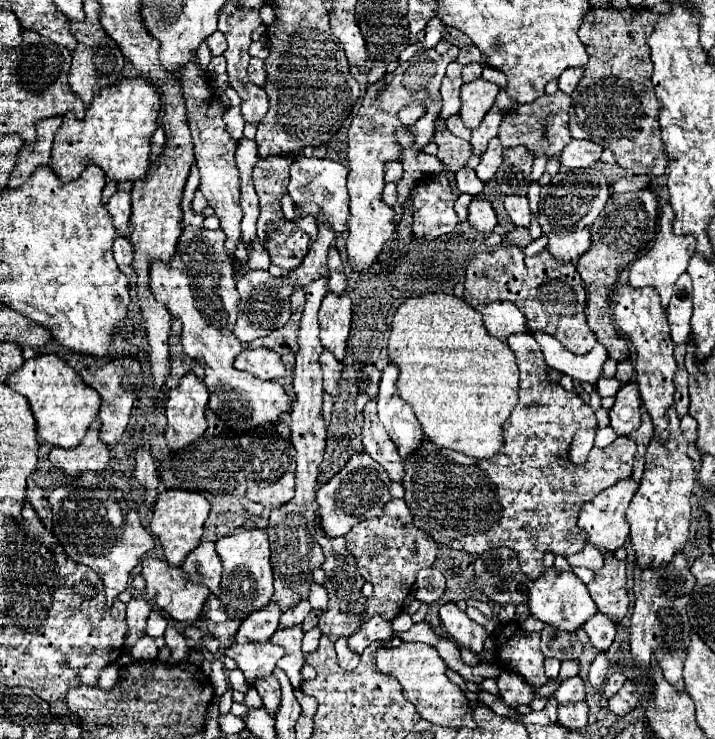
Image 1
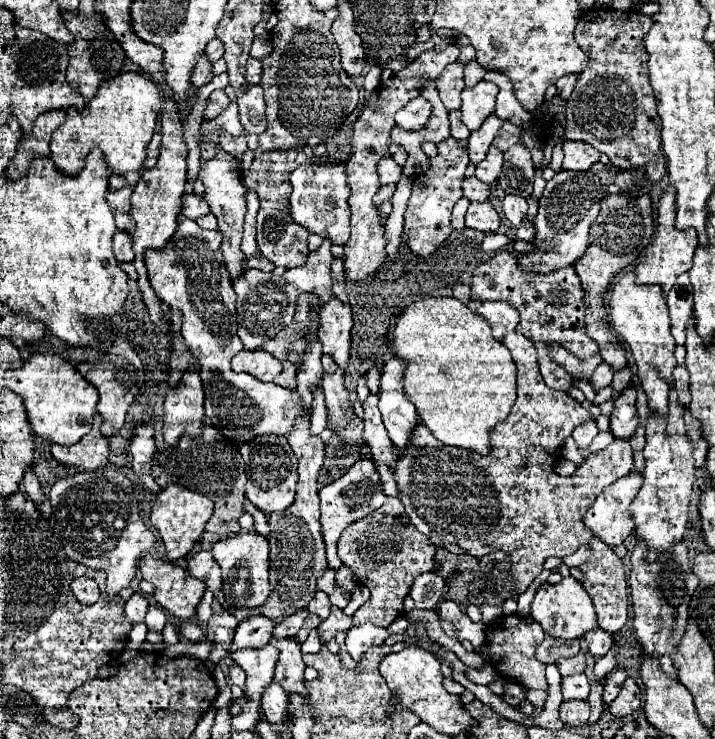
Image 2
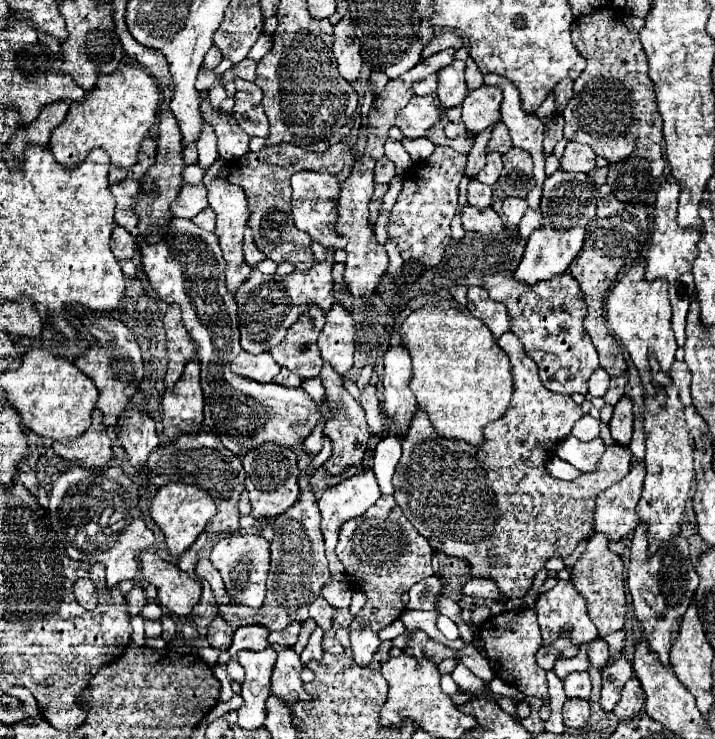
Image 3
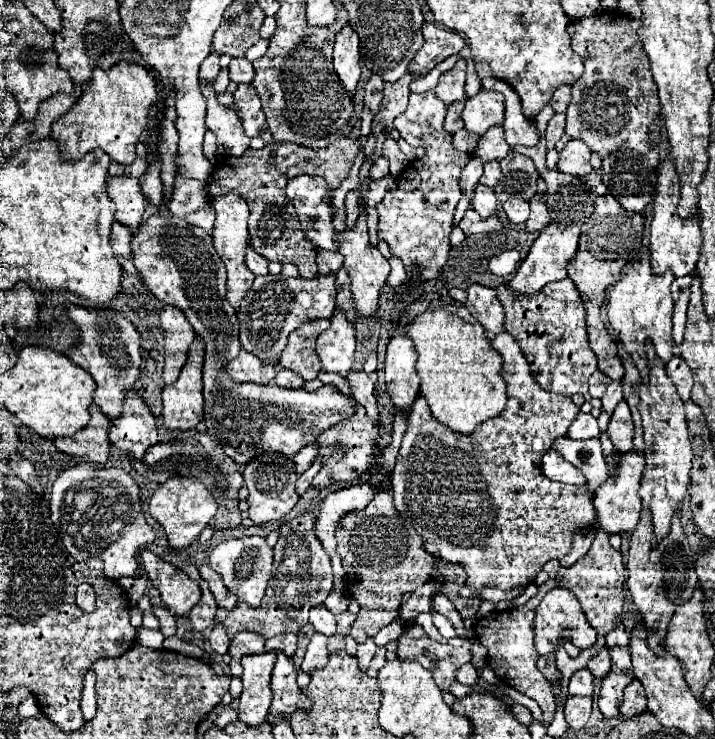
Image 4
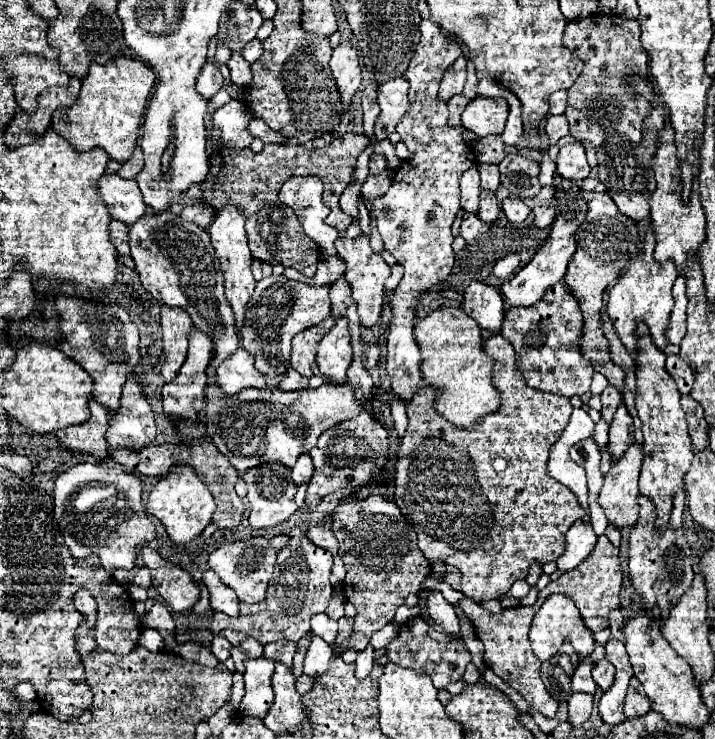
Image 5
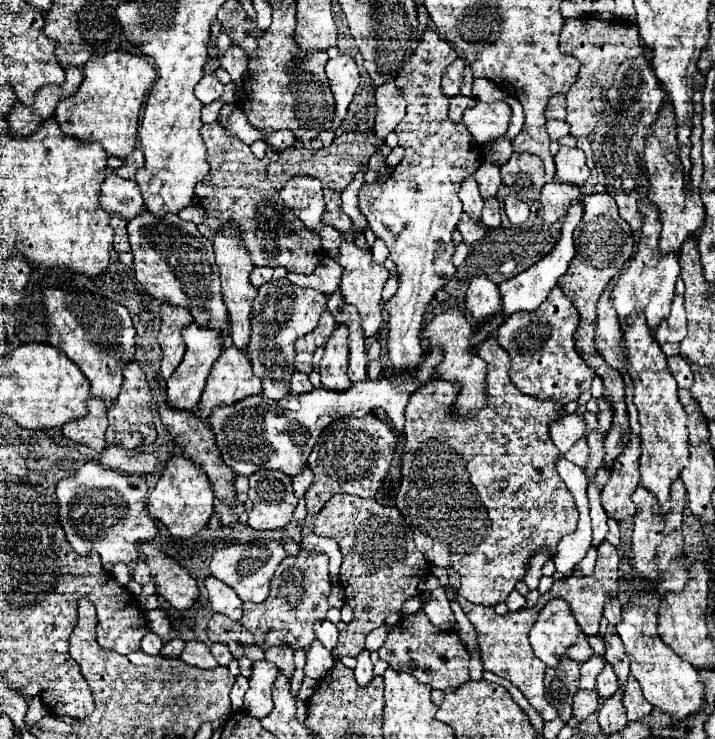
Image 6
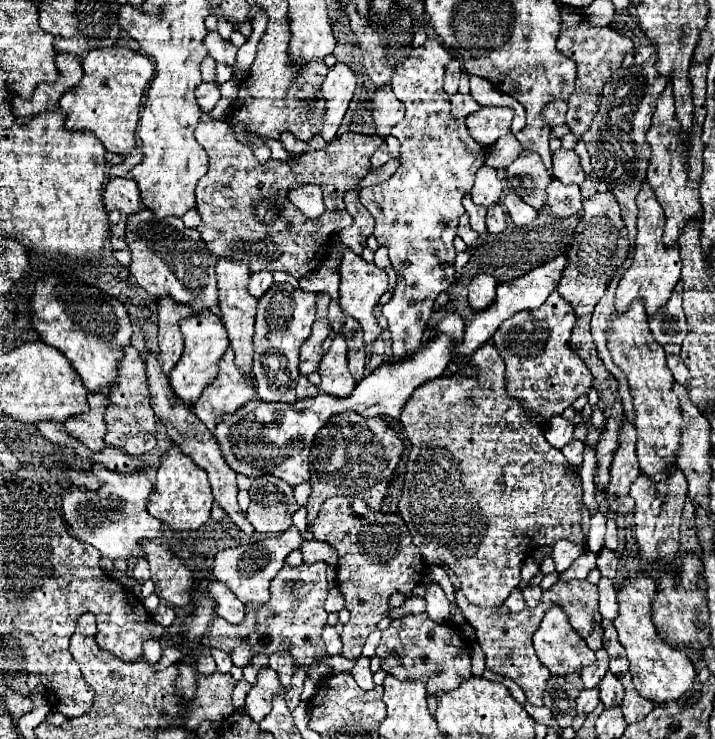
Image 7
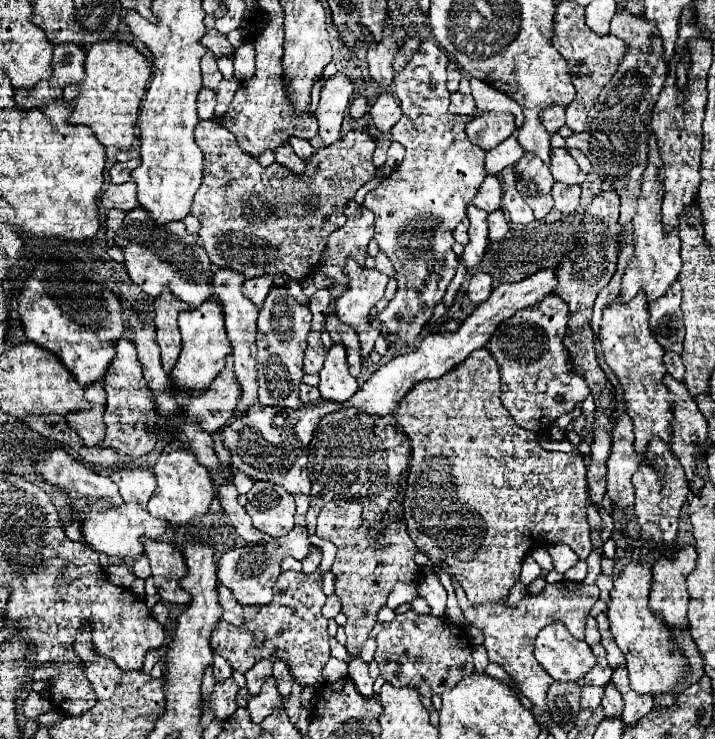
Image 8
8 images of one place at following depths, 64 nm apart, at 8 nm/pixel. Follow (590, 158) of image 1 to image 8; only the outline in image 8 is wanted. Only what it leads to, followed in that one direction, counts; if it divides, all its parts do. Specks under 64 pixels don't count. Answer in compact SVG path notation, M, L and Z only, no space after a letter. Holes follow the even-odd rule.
M552 148L550 158L552 158L550 170L552 170L552 176L556 182L582 184L586 180L586 174L578 168L576 160L568 154L566 148Z

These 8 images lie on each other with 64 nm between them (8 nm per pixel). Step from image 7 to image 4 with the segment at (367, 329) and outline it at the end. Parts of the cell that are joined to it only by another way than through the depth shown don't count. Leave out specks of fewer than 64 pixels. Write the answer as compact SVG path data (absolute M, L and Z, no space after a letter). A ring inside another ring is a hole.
M360 214L356 228L346 230L336 236L338 242L338 252L344 256L344 268L350 276L352 282L352 296L356 300L356 310L364 318L372 318L372 314L378 310L378 298L380 298L380 288L384 286L388 274L390 274L390 264L388 260L380 254L378 248L370 246L368 242L368 230L366 230L366 214Z

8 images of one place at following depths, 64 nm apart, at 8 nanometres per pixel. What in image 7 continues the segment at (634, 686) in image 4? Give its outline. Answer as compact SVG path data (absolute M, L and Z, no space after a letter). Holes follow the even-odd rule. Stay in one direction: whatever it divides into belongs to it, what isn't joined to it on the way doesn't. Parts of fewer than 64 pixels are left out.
M618 674L622 686L624 686L624 700L622 700L622 714L624 720L630 722L638 722L644 720L648 716L648 712L654 708L654 704L646 698L642 698L634 688L632 688L632 678L628 674Z

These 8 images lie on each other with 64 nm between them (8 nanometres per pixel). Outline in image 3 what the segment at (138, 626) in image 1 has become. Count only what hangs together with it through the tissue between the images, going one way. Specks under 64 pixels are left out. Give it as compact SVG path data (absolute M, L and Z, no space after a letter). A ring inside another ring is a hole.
M136 582L136 584L134 584L134 588L128 592L126 600L128 600L128 612L130 612L130 616L136 616L136 614L140 614L142 606L146 604L144 586L142 586L140 582Z

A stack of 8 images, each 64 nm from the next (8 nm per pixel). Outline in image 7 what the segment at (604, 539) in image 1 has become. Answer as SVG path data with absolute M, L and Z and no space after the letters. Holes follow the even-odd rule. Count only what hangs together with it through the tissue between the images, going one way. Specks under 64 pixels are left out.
M630 420L622 422L618 450L614 452L610 464L610 484L606 488L608 508L612 514L630 514L634 510L634 500L630 498L630 486L640 474L638 458L636 458L636 430Z

